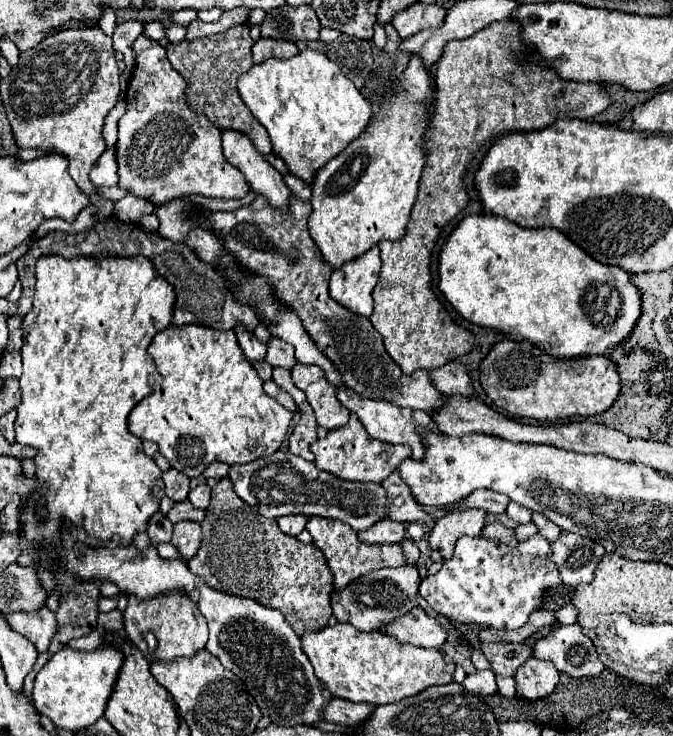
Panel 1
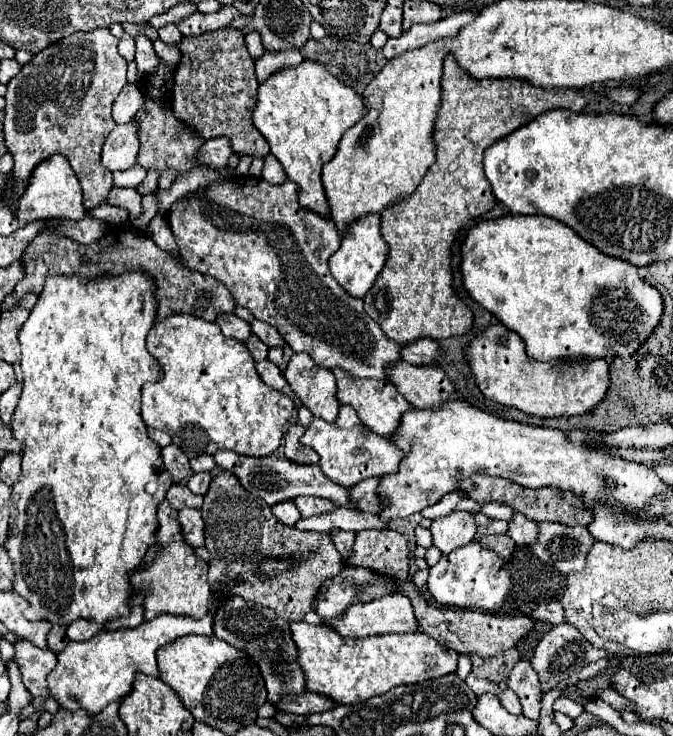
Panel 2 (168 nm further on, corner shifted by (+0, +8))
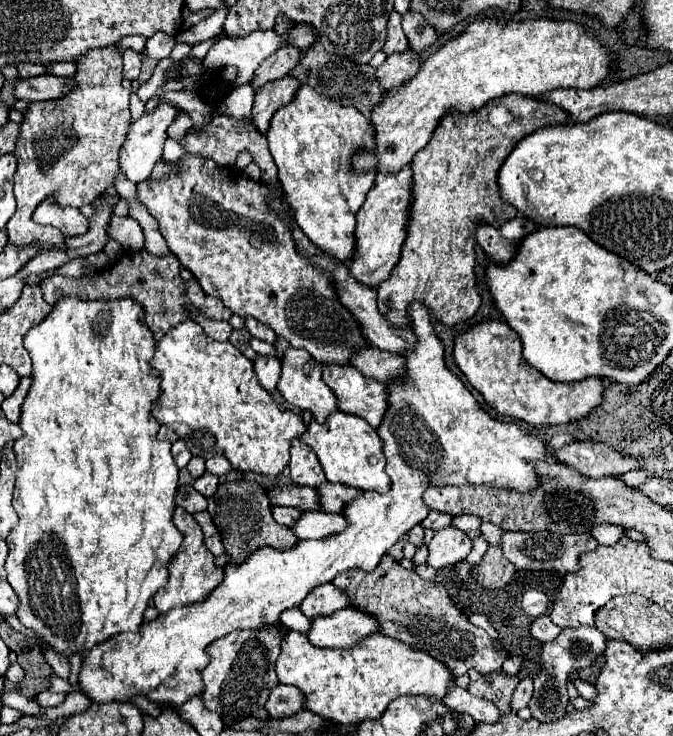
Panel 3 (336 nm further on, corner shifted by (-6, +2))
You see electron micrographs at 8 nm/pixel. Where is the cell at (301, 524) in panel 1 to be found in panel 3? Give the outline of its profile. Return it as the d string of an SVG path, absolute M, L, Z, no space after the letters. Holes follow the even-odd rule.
M274 506L272 514L274 514L274 520L278 520L286 528L292 528L302 516L302 512L298 508L286 508L286 506Z

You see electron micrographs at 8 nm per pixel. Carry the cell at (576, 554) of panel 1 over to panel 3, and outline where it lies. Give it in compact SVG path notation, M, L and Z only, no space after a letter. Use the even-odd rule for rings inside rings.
M506 532L502 550L506 558L520 570L556 570L560 574L572 574L580 568L578 560L584 552L598 548L598 542L590 534L554 534L554 532Z

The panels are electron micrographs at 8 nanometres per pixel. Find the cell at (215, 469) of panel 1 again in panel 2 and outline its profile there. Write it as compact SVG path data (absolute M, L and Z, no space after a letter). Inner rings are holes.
M202 454L202 456L196 456L196 458L190 460L192 472L210 472L214 466L216 464L214 464L212 456L208 456L208 454Z

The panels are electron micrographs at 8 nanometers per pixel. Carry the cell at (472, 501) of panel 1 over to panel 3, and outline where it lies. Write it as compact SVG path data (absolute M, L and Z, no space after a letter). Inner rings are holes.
M432 510L424 522L422 522L422 528L432 528L432 530L442 530L442 528L448 528L452 524L452 514L444 514L444 512L438 512L438 510Z

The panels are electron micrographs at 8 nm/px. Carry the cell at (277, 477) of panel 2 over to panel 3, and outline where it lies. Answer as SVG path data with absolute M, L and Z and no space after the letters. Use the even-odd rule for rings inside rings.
M212 456L206 460L206 470L216 474L216 476L222 476L222 474L228 474L234 470L234 466L228 462L228 458L224 456Z

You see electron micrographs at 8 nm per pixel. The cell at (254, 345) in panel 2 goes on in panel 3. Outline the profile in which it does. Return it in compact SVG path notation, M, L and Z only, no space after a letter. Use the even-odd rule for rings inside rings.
M242 328L242 330L234 330L232 332L232 336L230 336L230 342L246 356L246 358L250 358L250 360L256 360L256 352L252 350L252 346L250 346L250 340L252 340L252 334L246 330L246 328Z

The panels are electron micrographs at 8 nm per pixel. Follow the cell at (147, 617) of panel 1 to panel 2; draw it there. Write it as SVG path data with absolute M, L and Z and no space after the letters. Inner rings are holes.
M166 500L158 506L158 522L158 552L146 568L138 570L132 576L132 584L140 586L140 590L146 594L144 618L150 620L158 614L186 614L202 618L204 612L208 612L210 598L210 584L206 580L208 564L196 556L190 544L186 544L182 536L182 526L178 522L178 510L174 510Z

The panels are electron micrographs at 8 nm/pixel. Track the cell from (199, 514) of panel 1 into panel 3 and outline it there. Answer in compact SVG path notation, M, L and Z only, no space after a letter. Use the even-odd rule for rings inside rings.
M180 486L174 500L176 500L176 506L182 506L190 514L206 510L206 498L200 492L196 492L192 486Z

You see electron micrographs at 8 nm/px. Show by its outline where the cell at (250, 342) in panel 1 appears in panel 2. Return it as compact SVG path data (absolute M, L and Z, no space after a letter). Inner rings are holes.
M234 314L218 316L218 318L216 318L216 324L220 326L222 334L228 336L228 338L234 338L234 340L246 342L248 336L250 336L250 324L244 322L244 320L240 320L240 318L234 316Z

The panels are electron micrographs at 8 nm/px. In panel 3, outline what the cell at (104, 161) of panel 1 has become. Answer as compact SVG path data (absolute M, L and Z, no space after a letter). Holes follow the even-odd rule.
M158 104L152 114L144 114L132 124L120 148L120 170L128 180L136 184L146 180L154 164L162 158L162 146L168 138L166 128L176 110L174 104Z

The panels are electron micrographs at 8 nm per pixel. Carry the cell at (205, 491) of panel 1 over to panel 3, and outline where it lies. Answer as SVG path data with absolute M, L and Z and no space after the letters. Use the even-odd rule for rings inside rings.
M206 472L204 476L200 476L200 478L194 482L194 488L196 488L200 494L204 494L206 498L210 498L210 496L214 496L214 492L216 492L216 488L218 488L218 476Z

